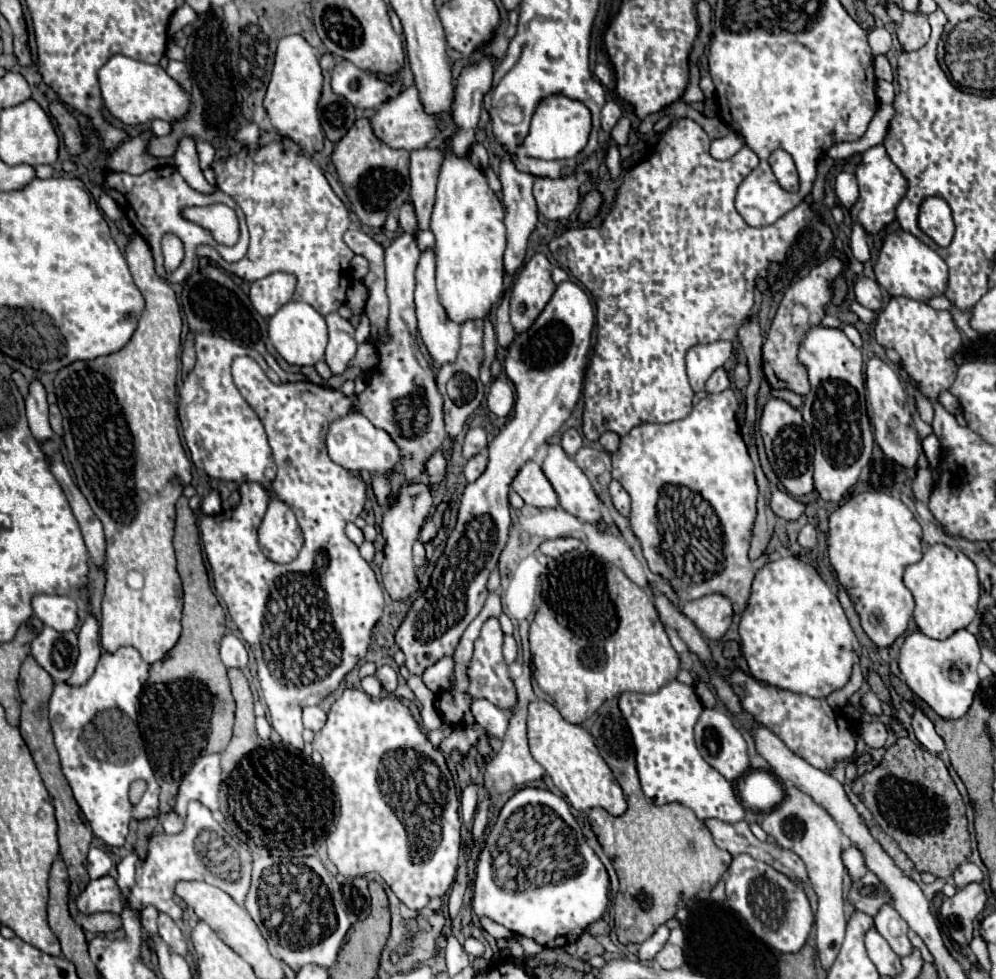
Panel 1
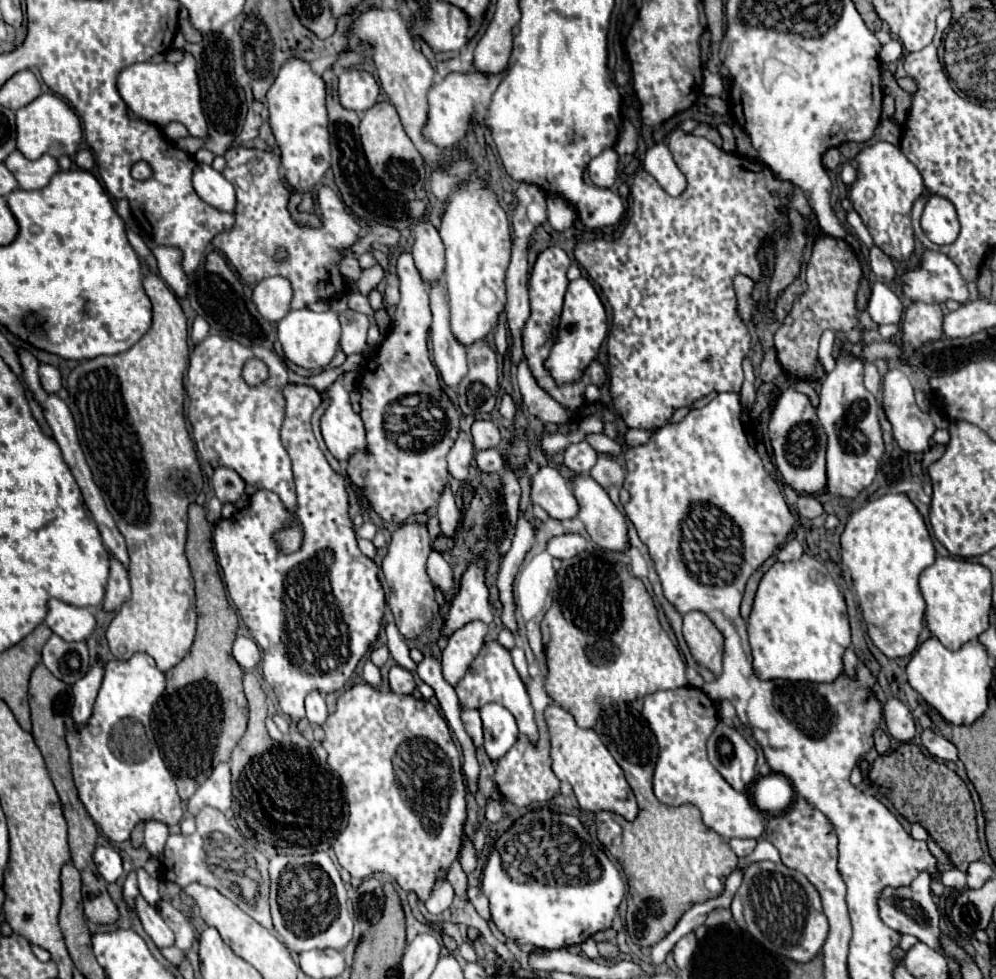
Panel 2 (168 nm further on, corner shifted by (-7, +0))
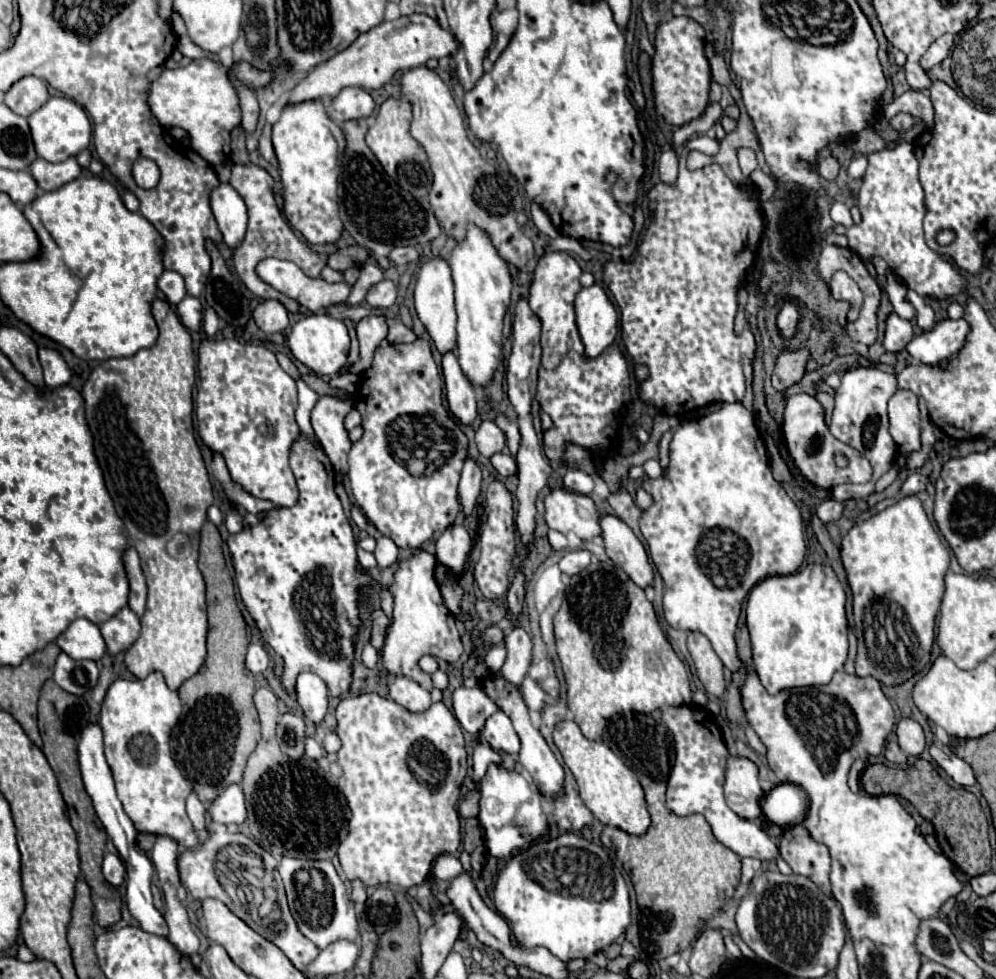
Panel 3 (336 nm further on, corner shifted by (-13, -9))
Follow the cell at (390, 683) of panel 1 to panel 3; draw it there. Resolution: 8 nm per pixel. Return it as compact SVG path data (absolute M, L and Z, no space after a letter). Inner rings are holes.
M397 676L389 682L389 696L409 712L425 712L431 706L431 694L405 676Z

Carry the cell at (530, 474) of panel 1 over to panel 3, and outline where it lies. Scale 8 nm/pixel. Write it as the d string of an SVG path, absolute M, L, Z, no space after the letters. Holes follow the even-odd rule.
M553 490L545 498L545 522L551 530L561 534L575 532L581 540L591 540L601 534L599 518L601 514L589 496Z

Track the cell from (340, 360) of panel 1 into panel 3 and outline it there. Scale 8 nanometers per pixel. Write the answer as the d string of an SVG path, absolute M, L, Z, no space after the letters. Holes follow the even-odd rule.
M365 316L359 324L357 324L357 338L359 338L359 346L361 346L361 360L355 362L349 372L351 374L363 374L369 366L371 366L371 356L375 352L375 348L381 344L381 340L387 336L387 318L385 316Z

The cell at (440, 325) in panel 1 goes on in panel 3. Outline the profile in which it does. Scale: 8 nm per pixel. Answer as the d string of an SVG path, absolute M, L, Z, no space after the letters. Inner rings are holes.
M453 352L443 356L443 378L449 410L461 424L471 426L477 418L477 398L471 382L461 372L461 366Z

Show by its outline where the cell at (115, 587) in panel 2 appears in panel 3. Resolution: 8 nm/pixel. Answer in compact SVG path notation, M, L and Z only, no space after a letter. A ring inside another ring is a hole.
M125 606L119 614L103 622L99 628L107 644L107 652L115 656L119 652L125 652L139 638L141 624L139 624L139 618L129 610L129 606Z

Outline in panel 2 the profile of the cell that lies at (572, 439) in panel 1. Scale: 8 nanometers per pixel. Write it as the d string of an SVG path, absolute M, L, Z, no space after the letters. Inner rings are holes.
M587 441L571 443L565 449L565 465L573 473L587 473L587 471L591 471L595 461L597 461L597 451Z

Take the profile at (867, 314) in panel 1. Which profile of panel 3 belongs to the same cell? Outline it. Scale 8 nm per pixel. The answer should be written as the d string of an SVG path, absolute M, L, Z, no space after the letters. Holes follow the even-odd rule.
M963 318L959 320L941 320L935 324L935 328L915 336L911 344L907 344L907 352L915 362L921 364L939 364L941 360L947 360L959 352L963 346L963 340L967 338L967 322Z

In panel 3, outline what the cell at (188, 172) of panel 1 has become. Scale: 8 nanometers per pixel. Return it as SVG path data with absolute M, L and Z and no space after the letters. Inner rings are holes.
M221 184L211 192L211 208L217 218L223 242L229 250L235 250L245 236L247 206L231 184Z

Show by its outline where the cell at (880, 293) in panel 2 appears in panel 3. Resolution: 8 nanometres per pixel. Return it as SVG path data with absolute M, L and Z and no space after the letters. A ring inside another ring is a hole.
M891 314L887 318L887 328L885 328L885 350L899 354L901 350L905 350L905 346L911 342L913 338L913 328L911 322L899 318L897 314Z

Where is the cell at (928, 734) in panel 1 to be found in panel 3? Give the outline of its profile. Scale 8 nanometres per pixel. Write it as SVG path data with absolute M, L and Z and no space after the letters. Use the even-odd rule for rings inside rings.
M935 744L931 746L929 752L931 752L931 758L933 758L933 760L947 772L947 776L951 776L959 786L971 788L971 786L977 784L975 774L973 774L973 768L971 768L967 762L963 762L963 760L957 758L955 754L943 752L943 750L937 748Z

